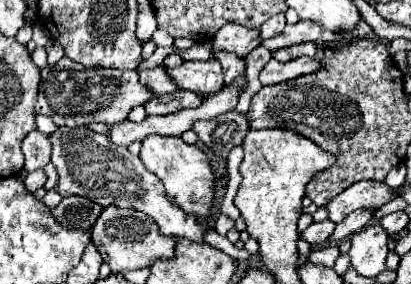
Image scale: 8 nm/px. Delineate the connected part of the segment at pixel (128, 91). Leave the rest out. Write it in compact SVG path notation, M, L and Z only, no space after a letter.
M62 58L56 64L48 64L42 68L40 92L36 100L36 112L46 114L58 126L84 126L92 122L122 122L134 106L146 104L148 90L136 82L136 70L112 70L112 68L84 68L70 58Z

